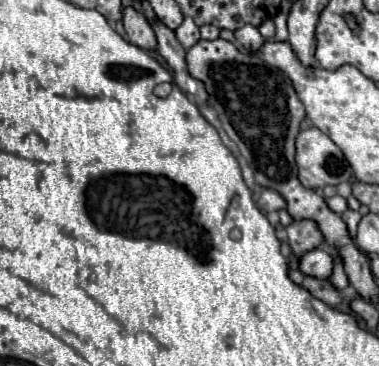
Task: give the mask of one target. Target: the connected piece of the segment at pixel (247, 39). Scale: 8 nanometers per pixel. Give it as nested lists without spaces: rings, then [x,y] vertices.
[[[250,24],[234,30],[234,36],[248,52],[256,52],[264,44],[264,36],[258,32],[258,28],[254,28]]]

